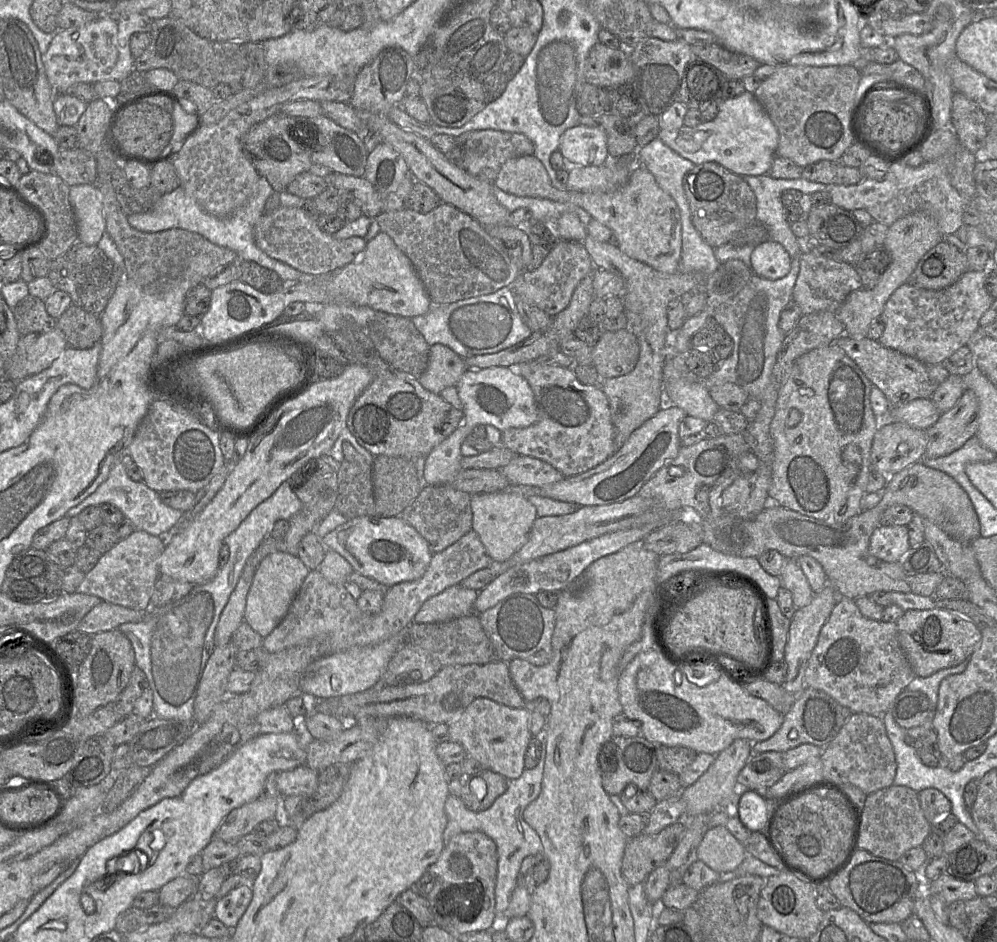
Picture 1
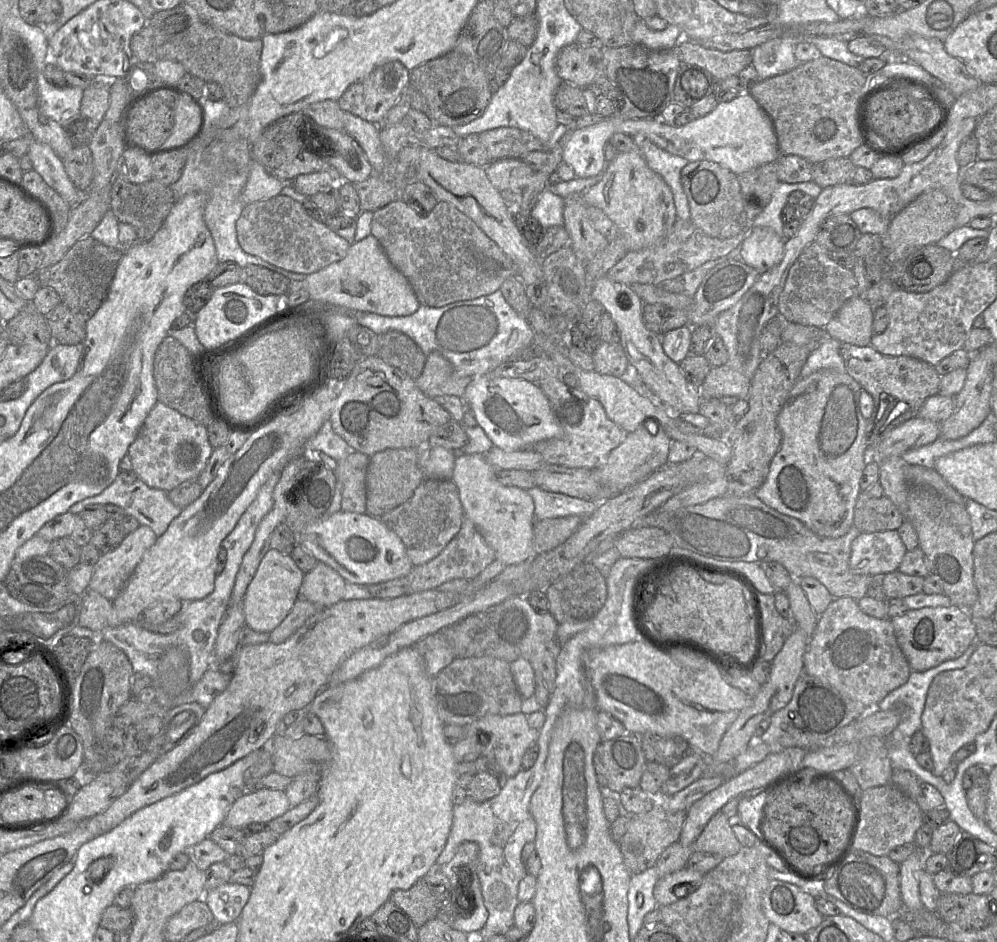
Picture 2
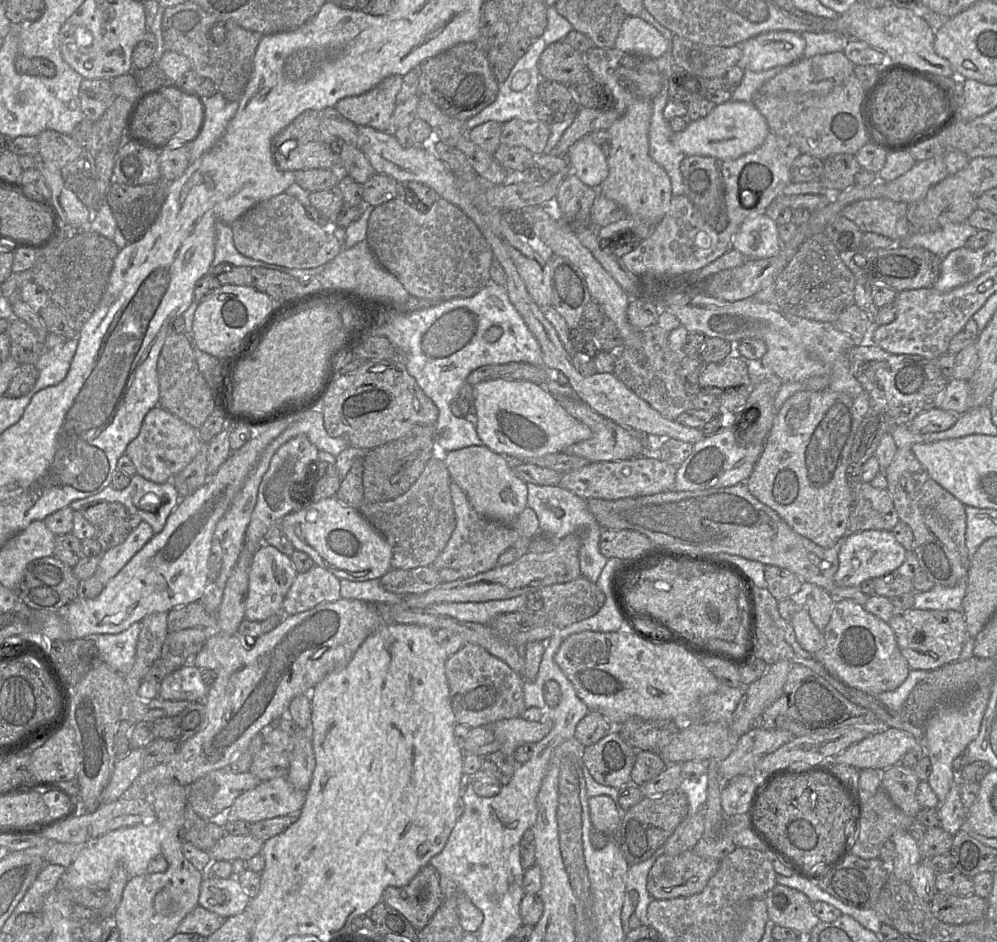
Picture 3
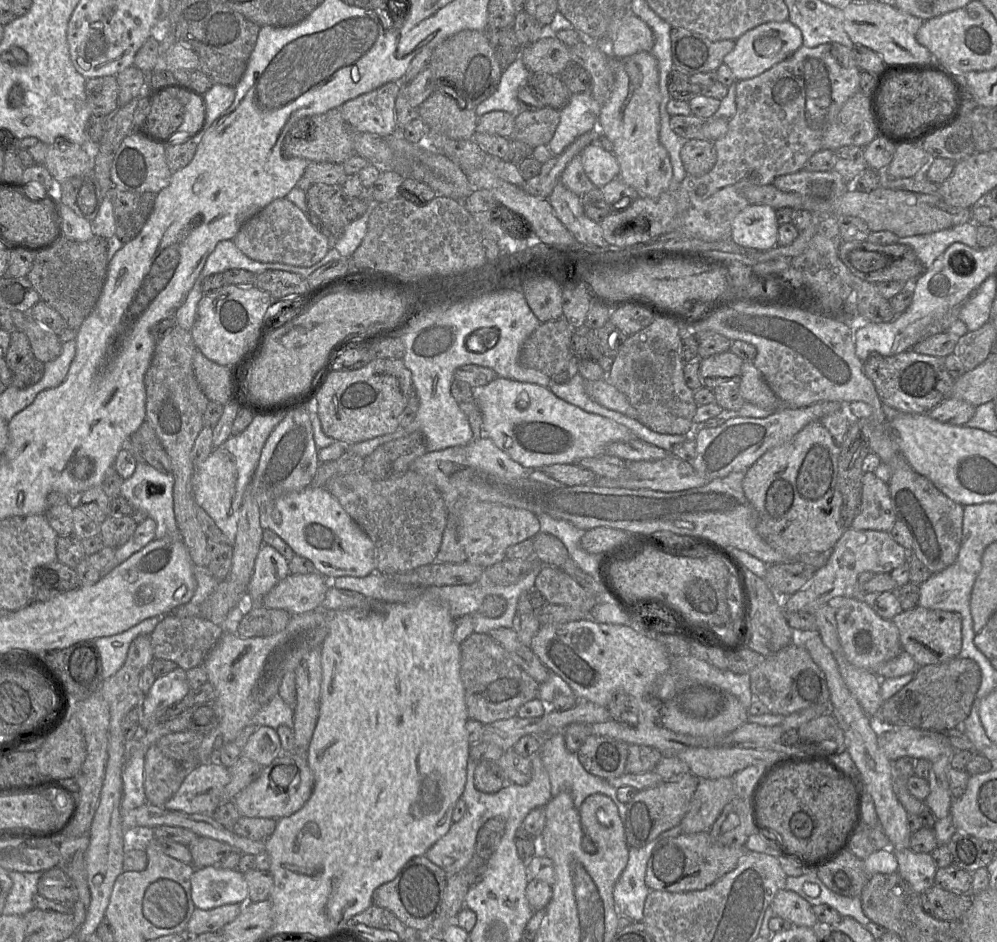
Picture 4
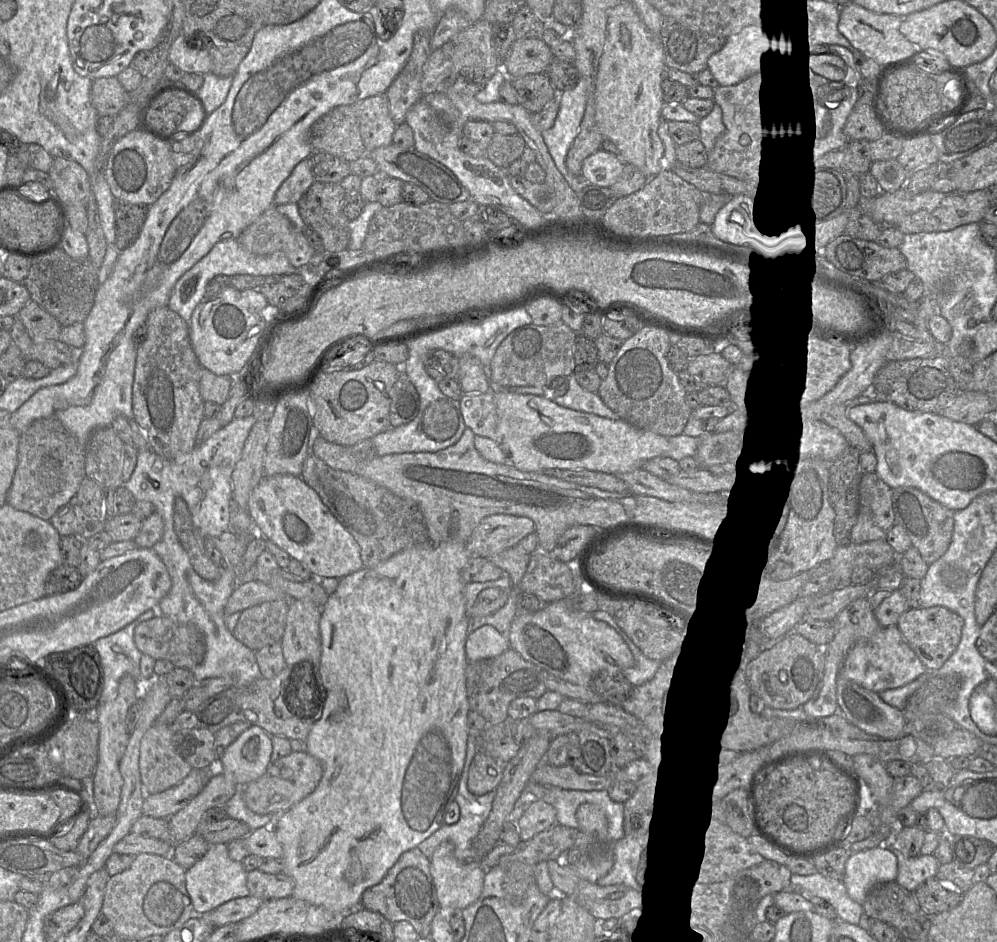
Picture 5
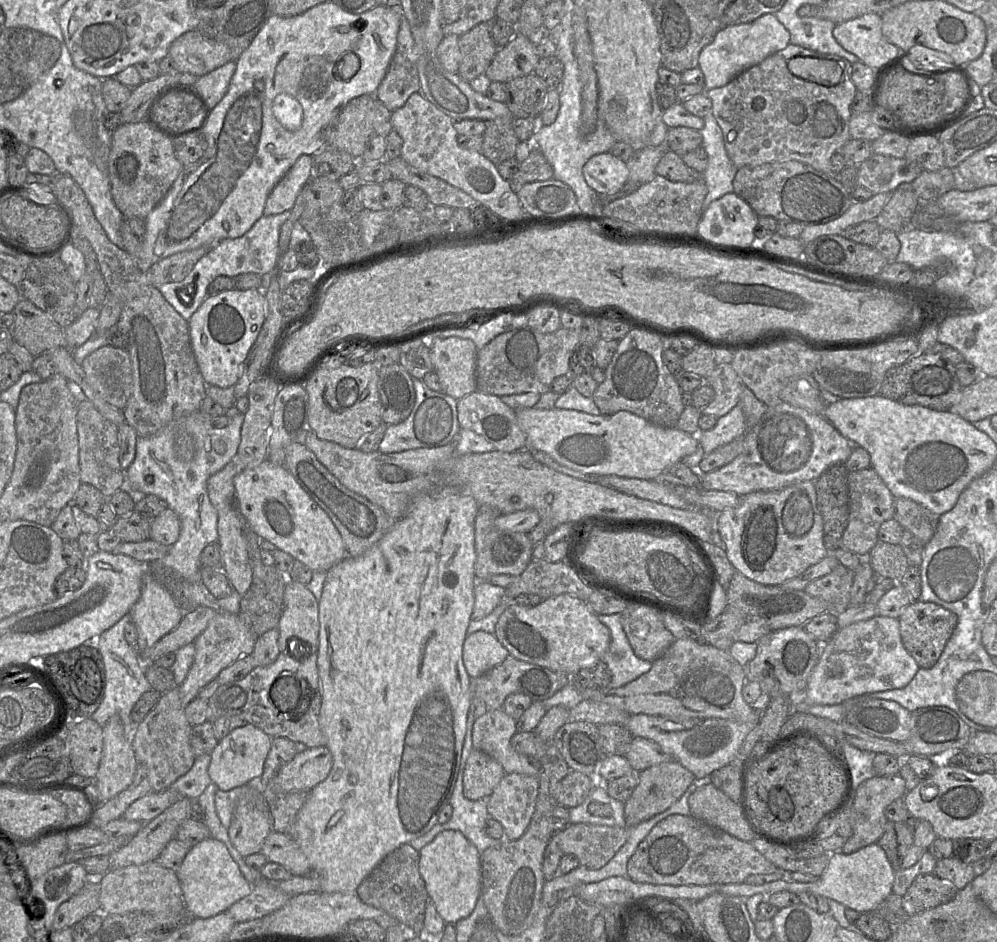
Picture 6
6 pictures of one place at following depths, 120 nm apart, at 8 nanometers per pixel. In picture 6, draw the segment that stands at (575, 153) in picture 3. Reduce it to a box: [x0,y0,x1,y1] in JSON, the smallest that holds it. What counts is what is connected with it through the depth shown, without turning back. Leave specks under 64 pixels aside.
[583,152,629,195]

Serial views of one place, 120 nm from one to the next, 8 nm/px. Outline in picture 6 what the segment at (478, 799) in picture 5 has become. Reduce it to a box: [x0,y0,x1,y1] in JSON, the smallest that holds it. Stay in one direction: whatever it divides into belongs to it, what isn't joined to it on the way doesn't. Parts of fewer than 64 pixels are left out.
[411,711,501,854]

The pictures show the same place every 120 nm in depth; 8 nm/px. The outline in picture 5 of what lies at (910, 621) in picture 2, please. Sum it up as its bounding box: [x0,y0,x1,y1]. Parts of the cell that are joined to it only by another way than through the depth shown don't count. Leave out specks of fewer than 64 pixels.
[897,607,963,670]

